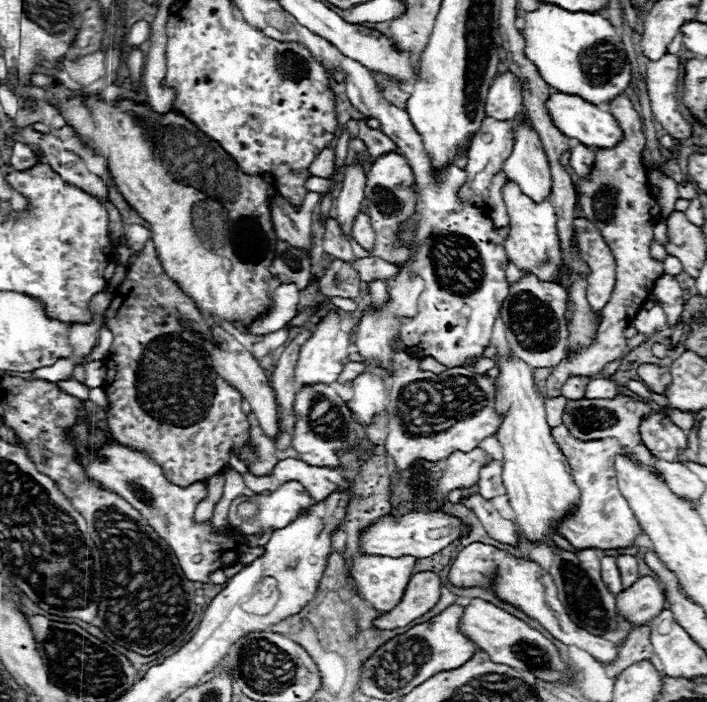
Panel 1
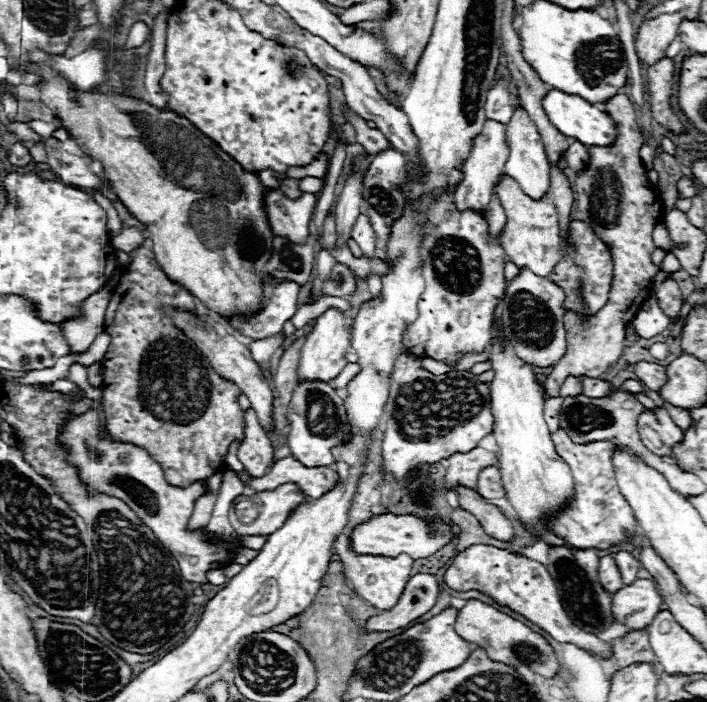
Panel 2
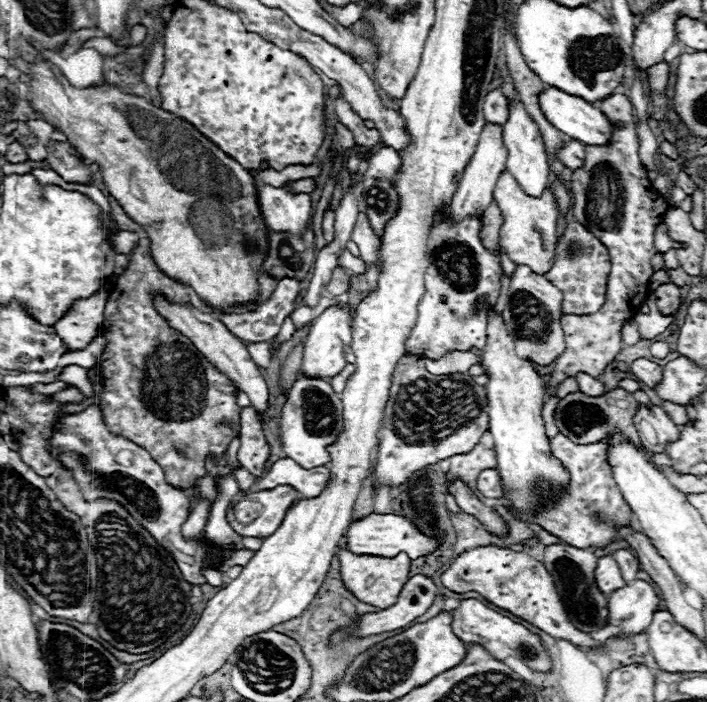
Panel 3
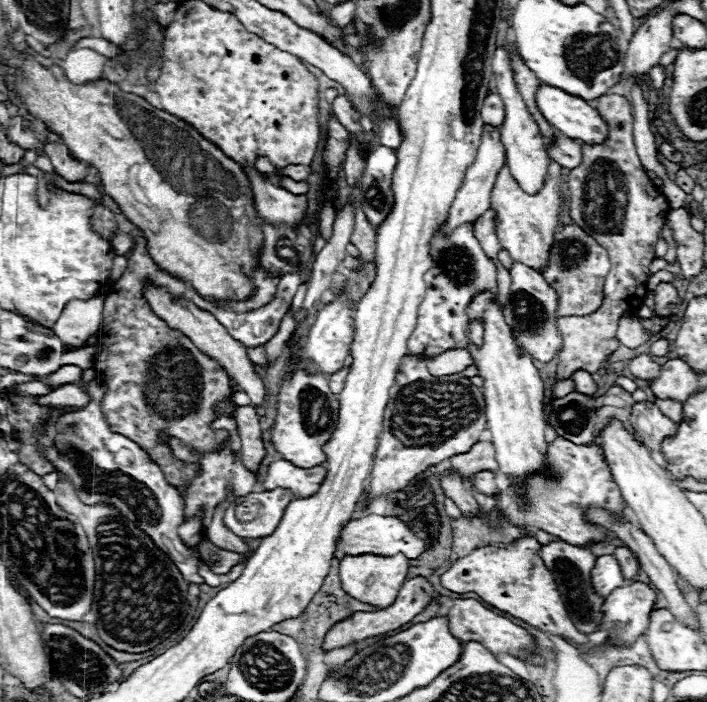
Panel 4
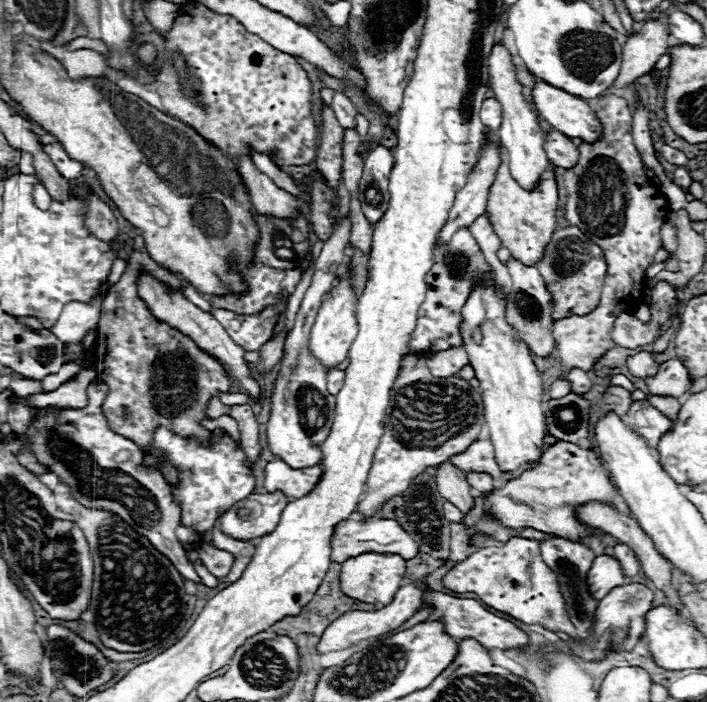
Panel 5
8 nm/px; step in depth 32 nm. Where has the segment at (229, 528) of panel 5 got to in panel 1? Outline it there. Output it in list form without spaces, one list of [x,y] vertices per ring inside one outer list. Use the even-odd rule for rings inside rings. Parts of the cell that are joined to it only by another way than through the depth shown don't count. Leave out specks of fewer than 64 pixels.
[[[286,482],[286,484],[280,484],[274,492],[268,492],[268,494],[238,496],[238,498],[232,502],[232,506],[230,506],[228,518],[230,518],[230,524],[232,524],[238,532],[242,532],[242,534],[246,534],[246,536],[252,536],[252,534],[266,532],[268,528],[274,528],[274,530],[276,530],[276,528],[284,528],[288,522],[296,520],[298,514],[300,514],[302,510],[308,510],[312,504],[314,504],[312,496],[306,492],[306,488],[304,488],[300,482]],[[242,502],[252,502],[252,504],[256,506],[256,514],[250,516],[250,518],[242,518],[242,516],[238,514],[238,506],[240,506]]]

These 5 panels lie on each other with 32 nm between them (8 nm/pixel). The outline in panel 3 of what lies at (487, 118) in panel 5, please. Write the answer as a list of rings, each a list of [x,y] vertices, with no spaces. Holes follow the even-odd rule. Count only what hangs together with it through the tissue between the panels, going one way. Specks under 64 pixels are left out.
[[[502,88],[492,90],[486,100],[484,100],[484,118],[486,122],[494,122],[494,124],[504,124],[510,116],[510,108],[508,108],[508,98],[504,96]]]

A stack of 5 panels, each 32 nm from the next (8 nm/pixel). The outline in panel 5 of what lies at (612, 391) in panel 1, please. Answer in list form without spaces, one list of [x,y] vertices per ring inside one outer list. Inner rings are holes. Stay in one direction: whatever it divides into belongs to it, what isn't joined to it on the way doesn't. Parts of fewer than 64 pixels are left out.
[[[574,368],[574,370],[566,376],[566,380],[572,384],[572,390],[574,390],[576,394],[584,394],[584,392],[588,392],[588,390],[592,388],[590,376],[588,376],[584,370],[580,370],[580,368]]]

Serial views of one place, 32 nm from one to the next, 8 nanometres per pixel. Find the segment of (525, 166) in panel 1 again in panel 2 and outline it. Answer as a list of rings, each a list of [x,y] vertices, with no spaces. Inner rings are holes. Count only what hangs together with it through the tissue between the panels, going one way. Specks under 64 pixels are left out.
[[[518,108],[514,112],[514,116],[508,124],[508,144],[510,144],[510,156],[504,164],[504,174],[512,176],[518,182],[518,186],[524,190],[524,194],[540,200],[550,188],[550,162],[546,158],[544,144],[540,140],[540,134],[538,134],[534,122],[522,108]]]

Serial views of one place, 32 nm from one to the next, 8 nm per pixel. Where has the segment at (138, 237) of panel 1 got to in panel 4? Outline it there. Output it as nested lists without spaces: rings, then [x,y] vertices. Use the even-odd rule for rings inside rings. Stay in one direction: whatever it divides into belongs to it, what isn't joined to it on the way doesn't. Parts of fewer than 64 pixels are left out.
[[[118,234],[110,240],[110,244],[116,252],[128,252],[128,250],[132,250],[134,240],[136,240],[136,236],[132,236],[132,234]]]

